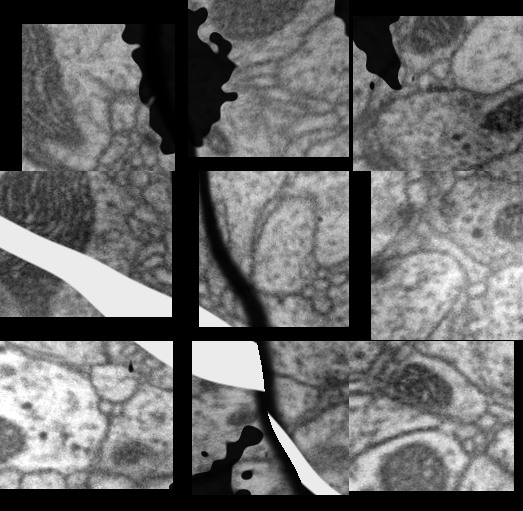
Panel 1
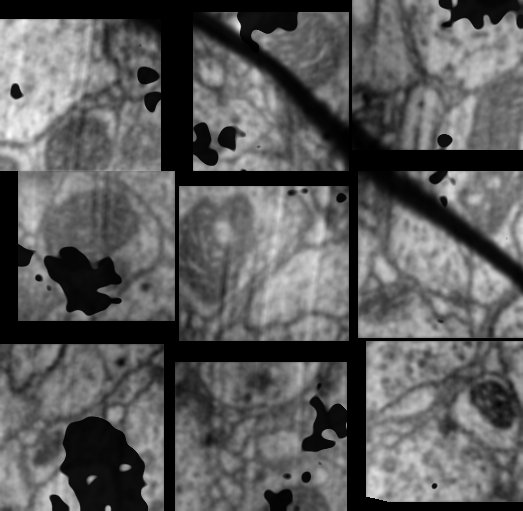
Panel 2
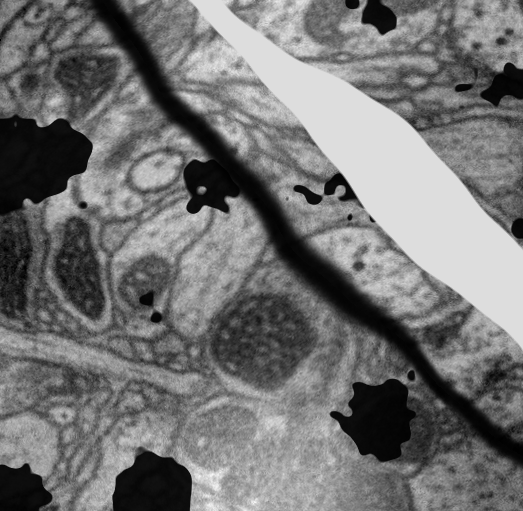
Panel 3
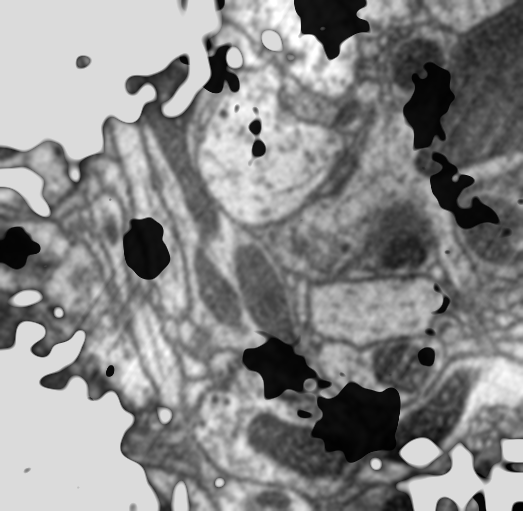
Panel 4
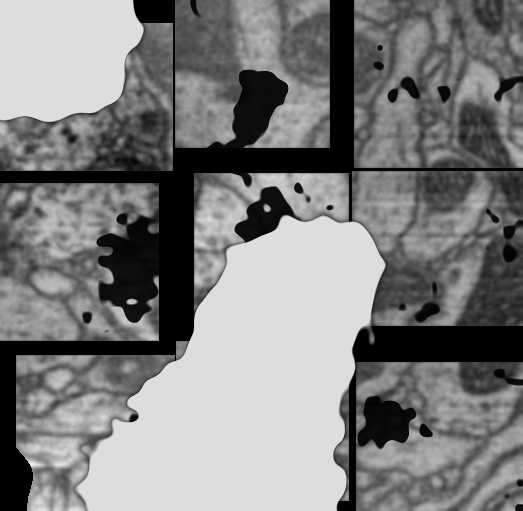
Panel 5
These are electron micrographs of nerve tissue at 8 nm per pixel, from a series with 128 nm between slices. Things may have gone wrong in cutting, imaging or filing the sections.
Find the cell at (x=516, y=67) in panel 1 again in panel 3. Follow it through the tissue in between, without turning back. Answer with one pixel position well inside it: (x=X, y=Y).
(x=11, y=456)

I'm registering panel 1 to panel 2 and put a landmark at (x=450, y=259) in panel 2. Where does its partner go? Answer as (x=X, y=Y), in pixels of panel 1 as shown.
(x=280, y=357)

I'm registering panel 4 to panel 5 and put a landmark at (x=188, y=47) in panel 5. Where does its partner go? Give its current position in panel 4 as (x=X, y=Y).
(x=461, y=104)

